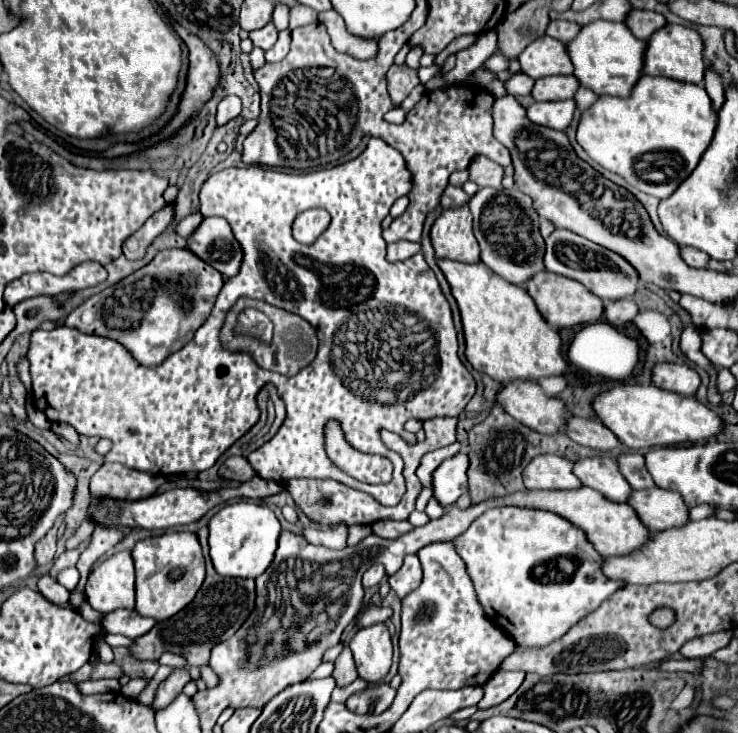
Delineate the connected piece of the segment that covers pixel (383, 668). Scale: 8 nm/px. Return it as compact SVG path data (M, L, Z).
M384 623L358 629L348 647L354 653L360 679L378 683L388 675L392 665L392 641Z

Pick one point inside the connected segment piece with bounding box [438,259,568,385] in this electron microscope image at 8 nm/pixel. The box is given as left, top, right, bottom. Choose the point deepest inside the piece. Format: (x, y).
(506, 338)

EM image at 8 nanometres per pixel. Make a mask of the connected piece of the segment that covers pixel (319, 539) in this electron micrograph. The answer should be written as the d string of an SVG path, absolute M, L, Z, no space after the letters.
M338 523L338 525L332 525L328 529L304 529L304 537L310 543L324 545L324 547L330 547L330 549L340 549L340 547L346 547L348 525Z

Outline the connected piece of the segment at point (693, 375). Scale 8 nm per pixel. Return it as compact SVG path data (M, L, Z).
M660 363L654 367L652 381L656 387L692 397L700 387L700 375L686 363Z

